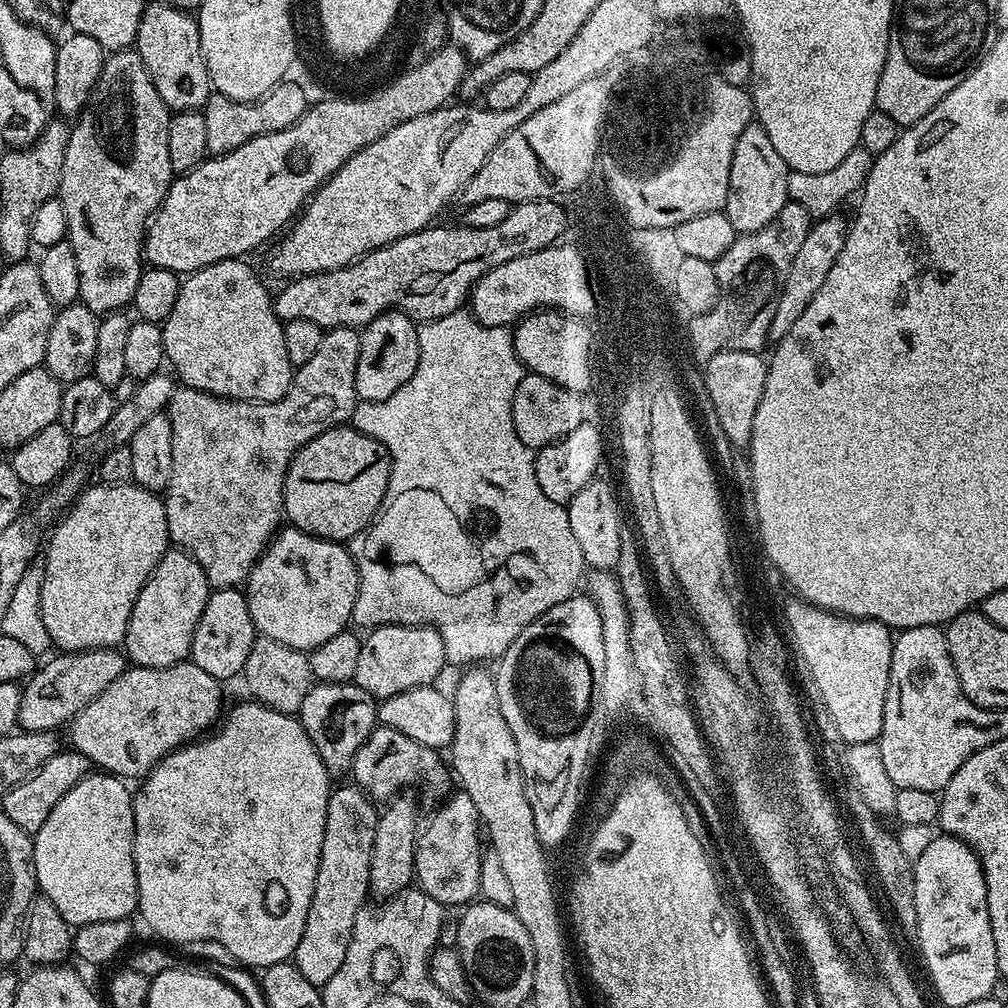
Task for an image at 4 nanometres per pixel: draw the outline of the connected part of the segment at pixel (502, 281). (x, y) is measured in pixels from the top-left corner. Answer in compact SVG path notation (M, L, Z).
M557 242L551 248L543 248L530 254L522 254L502 266L494 266L483 278L472 287L470 293L470 314L482 326L491 328L508 328L531 316L537 310L559 310L577 318L588 318L592 312L592 288L588 285L588 264L576 248Z

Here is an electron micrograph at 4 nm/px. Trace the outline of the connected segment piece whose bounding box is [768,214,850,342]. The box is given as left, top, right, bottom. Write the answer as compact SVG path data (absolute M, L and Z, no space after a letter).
M838 214L823 216L813 223L806 234L806 242L802 242L798 254L794 254L794 262L788 275L784 277L782 294L778 298L778 310L774 310L774 322L770 322L769 341L775 342L786 338L790 326L794 326L798 318L802 318L802 310L806 310L806 306L810 306L810 301L814 299L814 294L822 290L822 282L826 282L826 274L830 274L830 266L834 266L838 254L842 254L849 227L849 221L843 220Z

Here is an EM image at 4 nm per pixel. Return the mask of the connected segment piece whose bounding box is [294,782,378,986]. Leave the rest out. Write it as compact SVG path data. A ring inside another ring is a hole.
M348 782L345 788L333 787L328 793L326 826L322 834L322 854L318 862L318 878L314 882L314 898L310 902L306 926L294 957L297 970L314 985L322 986L330 982L338 966L342 966L342 958L346 958L346 946L350 946L354 918L358 918L362 905L367 901L364 899L369 899L370 850L374 850L377 815L377 805L355 783Z

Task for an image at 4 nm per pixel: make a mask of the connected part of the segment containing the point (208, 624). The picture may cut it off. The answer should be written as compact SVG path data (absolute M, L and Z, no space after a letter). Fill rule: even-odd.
M239 587L217 588L209 591L208 601L202 610L202 618L198 618L198 626L194 630L192 639L191 663L202 666L206 674L210 674L215 680L227 682L241 675L246 666L246 658L250 658L250 646L254 646L258 633L254 622L250 618L247 595Z

